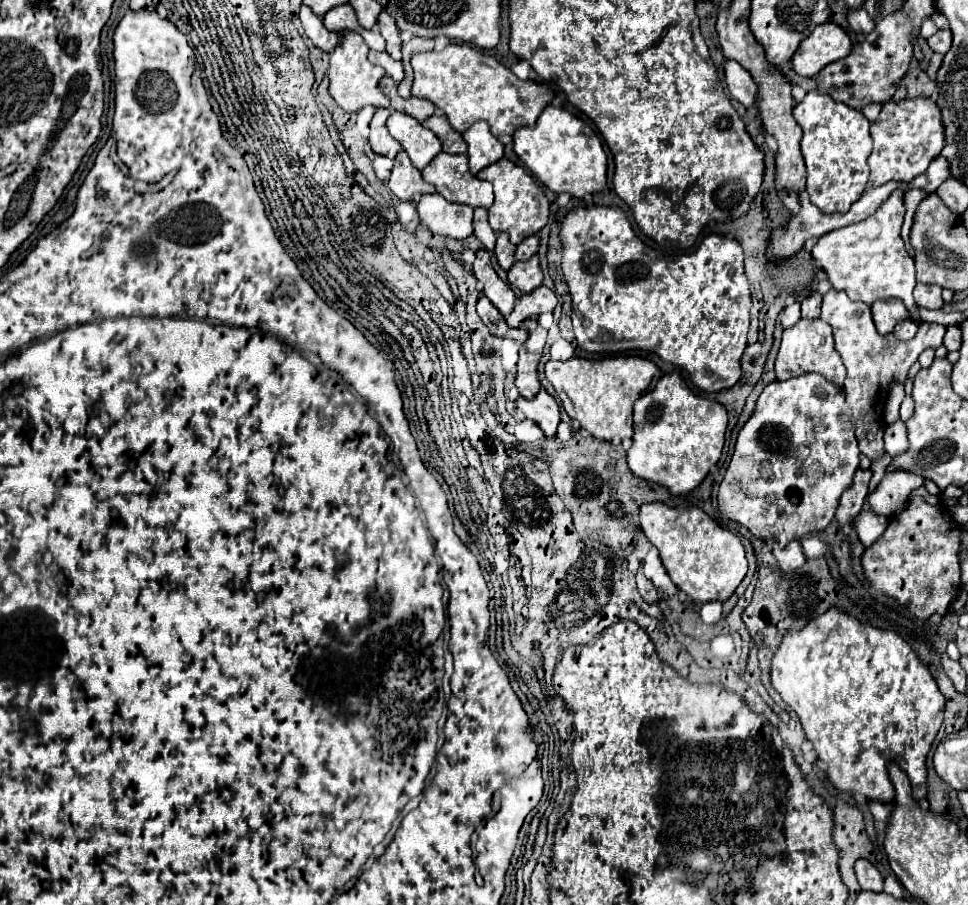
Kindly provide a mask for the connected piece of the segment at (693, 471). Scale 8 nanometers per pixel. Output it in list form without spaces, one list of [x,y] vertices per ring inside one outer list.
[[[679,373],[663,375],[655,389],[633,405],[633,445],[627,451],[629,469],[647,481],[667,487],[673,495],[695,489],[719,461],[725,445],[727,411],[721,403],[695,395]]]

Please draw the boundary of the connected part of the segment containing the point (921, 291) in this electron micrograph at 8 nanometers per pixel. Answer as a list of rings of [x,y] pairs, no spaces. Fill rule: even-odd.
[[[917,283],[915,287],[915,301],[919,307],[925,307],[925,309],[941,309],[943,307],[943,299],[941,299],[941,287],[935,287],[935,285],[923,285],[923,283]]]

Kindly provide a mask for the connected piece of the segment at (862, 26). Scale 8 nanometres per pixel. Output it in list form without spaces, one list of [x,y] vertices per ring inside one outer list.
[[[863,7],[855,9],[855,11],[849,11],[849,25],[855,33],[861,33],[861,35],[869,35],[875,27],[875,23],[869,19],[869,15]]]

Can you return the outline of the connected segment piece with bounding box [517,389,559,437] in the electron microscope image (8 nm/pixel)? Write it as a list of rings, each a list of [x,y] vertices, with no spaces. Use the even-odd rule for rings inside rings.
[[[541,389],[533,399],[517,399],[517,409],[531,421],[535,421],[547,437],[553,437],[559,425],[559,405],[557,401]],[[523,401],[523,405],[521,405]]]

